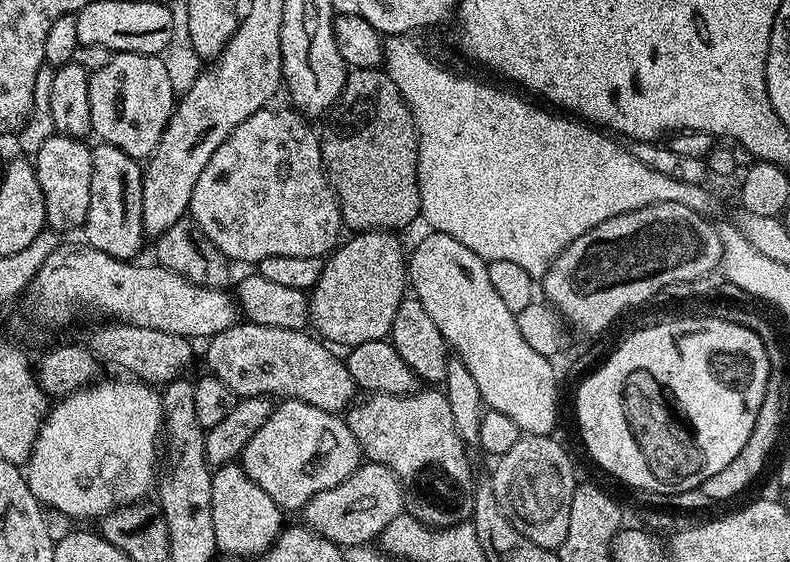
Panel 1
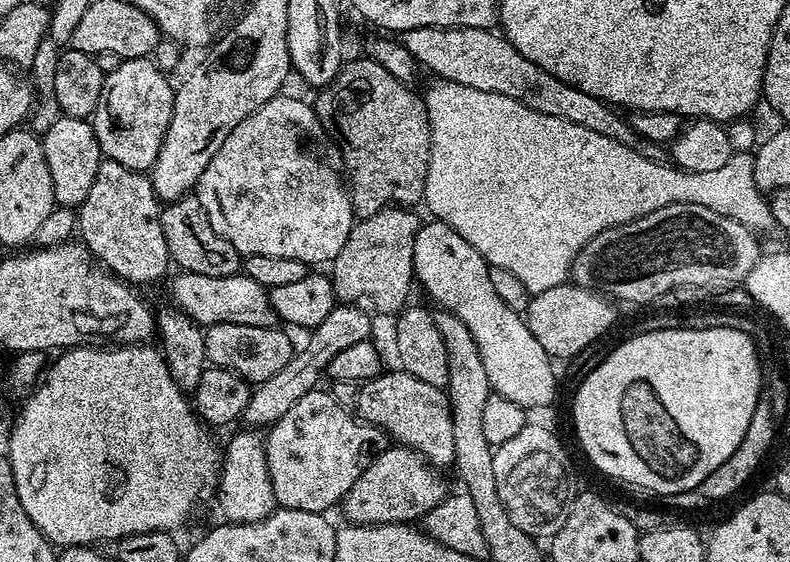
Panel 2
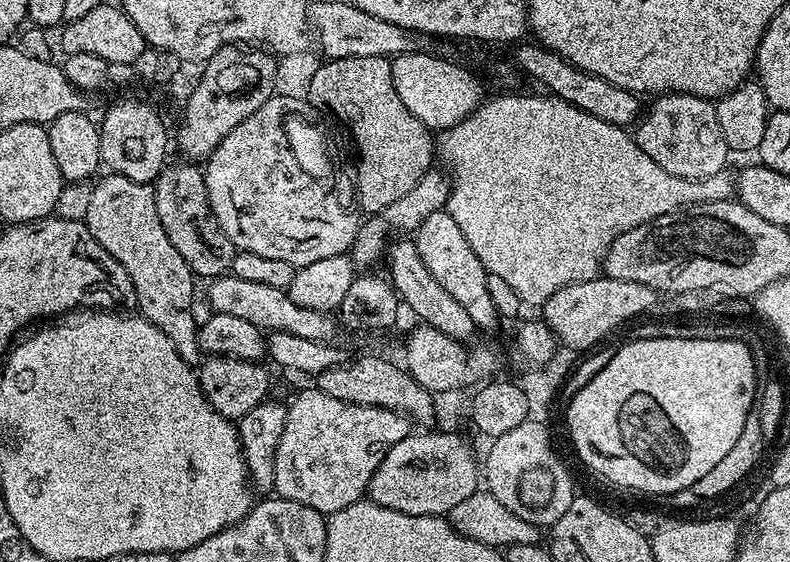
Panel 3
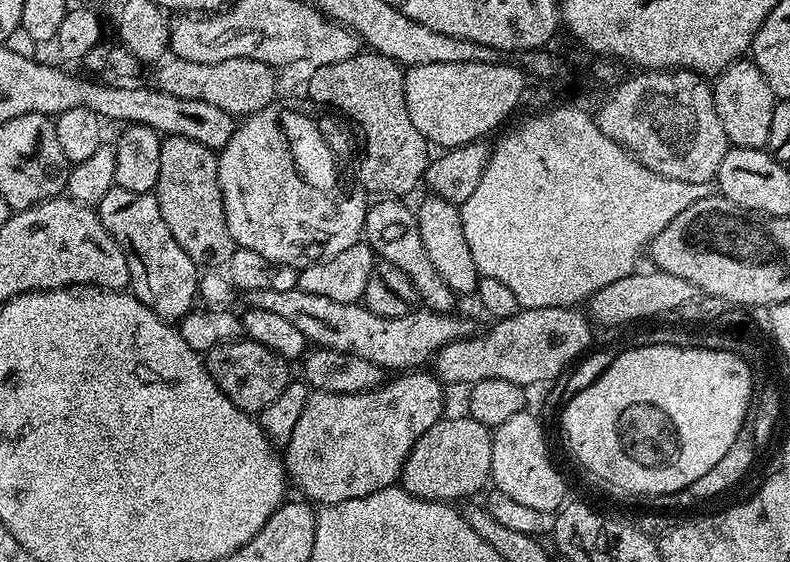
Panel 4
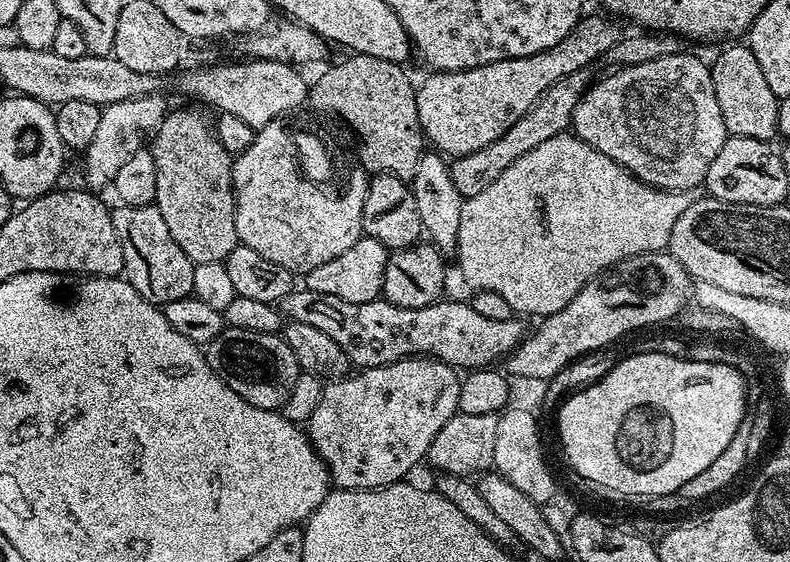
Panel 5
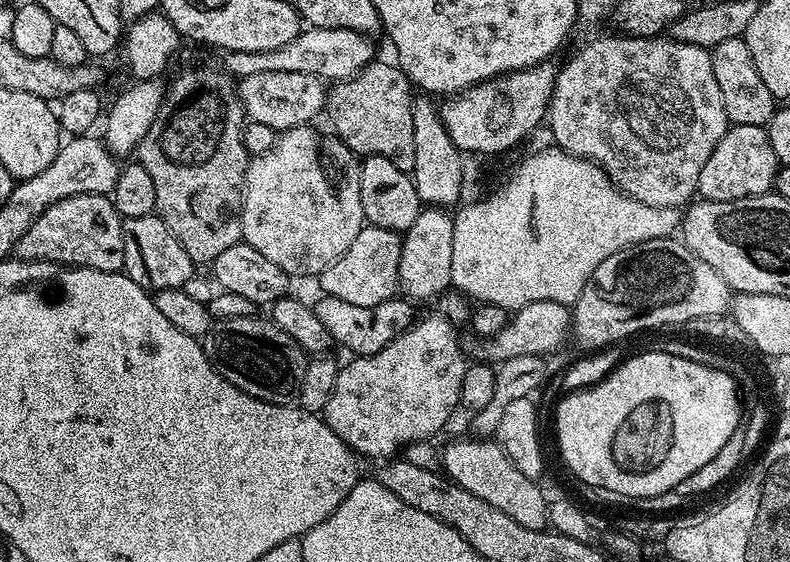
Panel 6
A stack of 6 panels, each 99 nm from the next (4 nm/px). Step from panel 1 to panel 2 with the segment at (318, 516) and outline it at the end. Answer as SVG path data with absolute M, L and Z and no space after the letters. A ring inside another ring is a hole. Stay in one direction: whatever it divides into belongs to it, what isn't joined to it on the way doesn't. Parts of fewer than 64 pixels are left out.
M388 446L373 455L358 482L344 495L342 509L349 524L412 524L444 501L444 480L423 456L403 446ZM392 447L392 448L391 448Z

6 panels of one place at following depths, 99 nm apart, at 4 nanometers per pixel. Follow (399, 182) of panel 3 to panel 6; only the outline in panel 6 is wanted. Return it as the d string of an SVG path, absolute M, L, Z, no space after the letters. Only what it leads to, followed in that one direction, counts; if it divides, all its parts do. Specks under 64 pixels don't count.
M371 62L365 65L356 76L341 80L331 85L326 96L326 117L332 123L331 131L335 133L341 144L346 145L357 157L381 156L390 158L398 170L411 173L414 166L414 118L412 117L412 101L414 85L408 76L395 63L378 64Z

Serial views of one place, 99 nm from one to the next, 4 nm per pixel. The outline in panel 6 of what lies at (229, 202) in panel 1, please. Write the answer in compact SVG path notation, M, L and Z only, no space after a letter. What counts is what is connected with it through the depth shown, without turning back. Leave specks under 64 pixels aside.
M312 126L287 128L277 135L276 144L266 150L266 154L249 159L244 175L244 205L240 211L243 243L254 246L258 254L270 258L270 262L274 262L274 266L278 266L290 278L319 277L321 272L338 262L338 258L342 258L346 250L350 250L350 242L358 238L360 229L366 224L360 197L361 161L348 160L348 164L344 164L342 186L338 186L340 196L332 196L332 192L328 192L328 184L324 184L324 176L320 176L320 164L316 164L317 135L317 129Z

